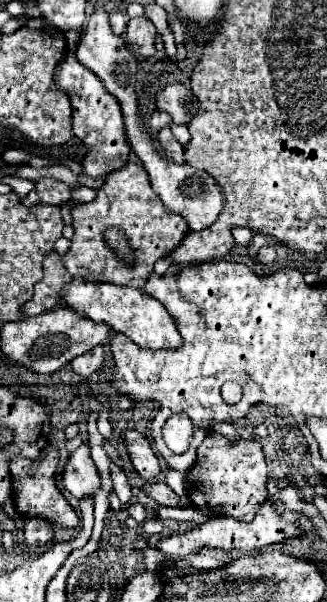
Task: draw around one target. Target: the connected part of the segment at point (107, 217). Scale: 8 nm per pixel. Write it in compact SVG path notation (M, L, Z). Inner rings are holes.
M128 163L120 171L114 171L106 177L106 183L102 189L98 189L98 197L92 203L76 203L70 201L70 213L72 213L72 227L74 237L70 241L68 253L62 257L64 267L70 271L70 275L84 277L88 281L104 281L114 285L128 285L134 289L144 287L148 273L152 271L154 263L172 253L188 233L188 225L182 217L176 213L170 213L160 197L150 187L148 173L142 165ZM110 225L122 227L132 241L132 251L136 257L136 263L132 267L124 265L116 253L104 243L102 233Z

